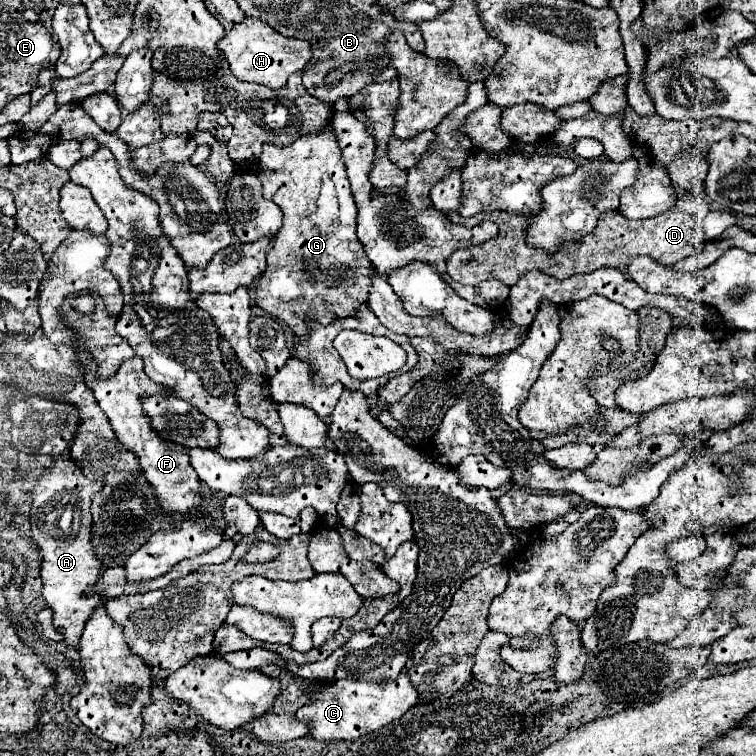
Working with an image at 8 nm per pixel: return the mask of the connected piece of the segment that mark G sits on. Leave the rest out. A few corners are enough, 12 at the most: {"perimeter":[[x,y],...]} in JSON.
{"perimeter":[[335,129],[265,143],[255,303],[305,335],[367,301]]}

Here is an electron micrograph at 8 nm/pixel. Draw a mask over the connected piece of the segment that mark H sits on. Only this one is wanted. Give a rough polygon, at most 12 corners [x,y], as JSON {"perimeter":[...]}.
{"perimeter":[[253,17],[217,43],[237,79],[285,87],[313,55]]}

